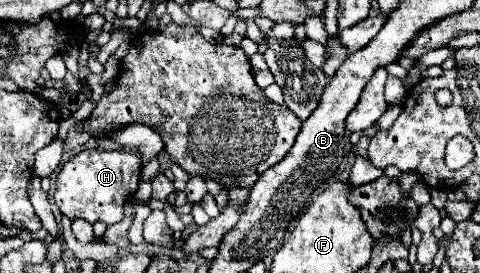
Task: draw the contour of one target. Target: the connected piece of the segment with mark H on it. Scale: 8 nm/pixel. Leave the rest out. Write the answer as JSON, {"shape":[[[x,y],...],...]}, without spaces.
{"shape":[[[81,151],[61,167],[59,211],[69,219],[85,219],[89,223],[105,221],[113,225],[123,219],[125,203],[135,195],[141,175],[141,157],[133,151]]]}

